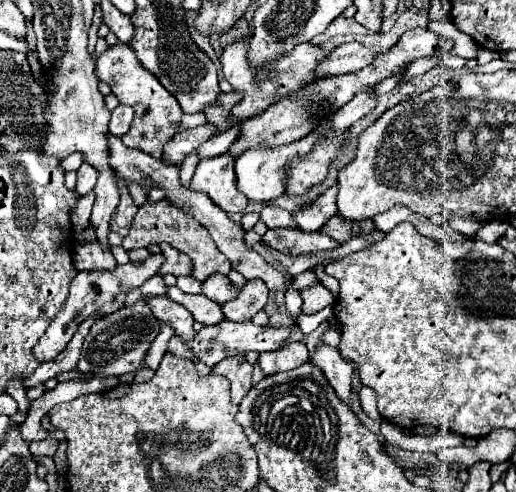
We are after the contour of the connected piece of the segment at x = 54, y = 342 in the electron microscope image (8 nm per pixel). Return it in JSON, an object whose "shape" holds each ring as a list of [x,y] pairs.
{"shape":[[[151,255],[149,259],[145,259],[143,263],[125,263],[125,265],[117,265],[111,271],[79,271],[77,277],[73,277],[71,287],[69,287],[69,297],[65,299],[65,309],[61,309],[61,313],[57,313],[57,317],[53,317],[49,329],[39,337],[37,345],[33,347],[33,355],[37,357],[37,361],[45,363],[45,361],[55,361],[57,355],[61,351],[65,351],[67,343],[73,339],[73,335],[77,333],[81,321],[85,321],[85,317],[91,317],[93,313],[113,313],[117,309],[121,309],[125,305],[125,297],[131,289],[141,287],[149,277],[157,275],[157,269],[163,263],[163,255]]]}

